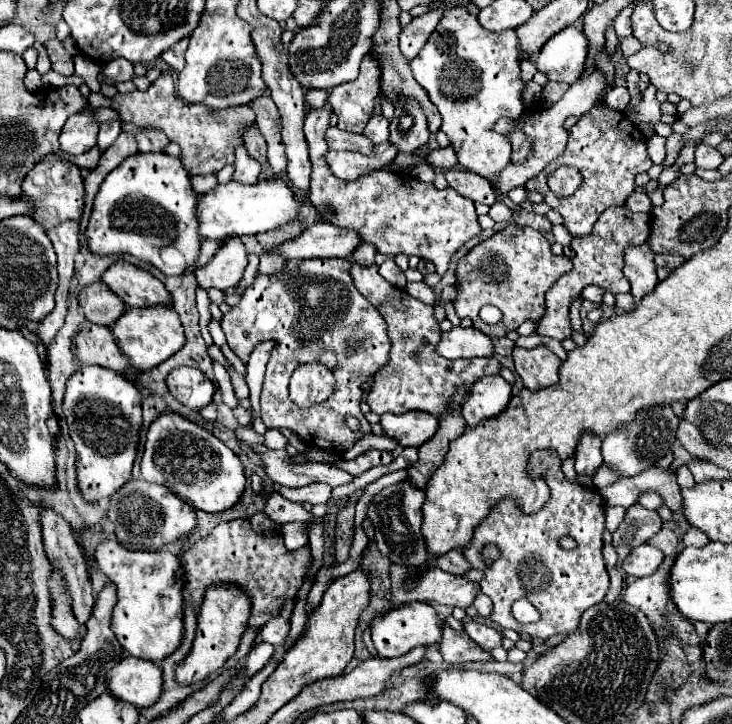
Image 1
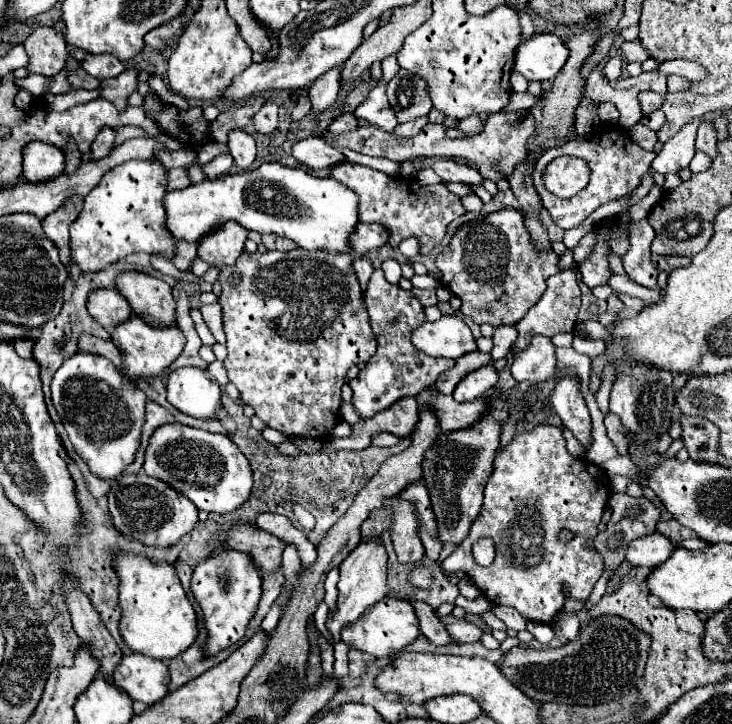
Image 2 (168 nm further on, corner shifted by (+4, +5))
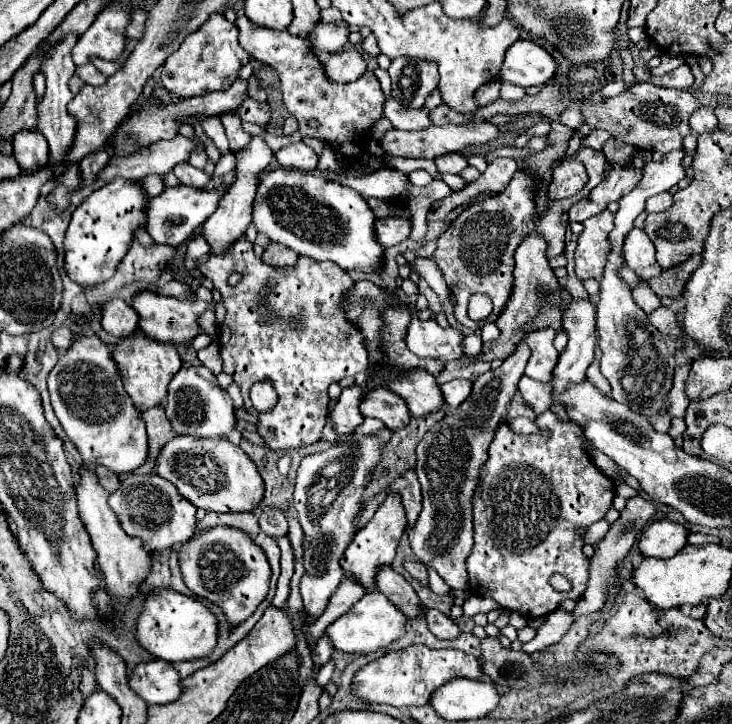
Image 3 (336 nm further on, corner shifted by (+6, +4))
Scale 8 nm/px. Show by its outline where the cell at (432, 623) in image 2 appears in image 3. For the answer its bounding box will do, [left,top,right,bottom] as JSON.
[376,565,422,619]

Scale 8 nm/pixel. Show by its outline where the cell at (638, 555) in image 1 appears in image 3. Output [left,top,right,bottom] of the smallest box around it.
[640,519,688,557]

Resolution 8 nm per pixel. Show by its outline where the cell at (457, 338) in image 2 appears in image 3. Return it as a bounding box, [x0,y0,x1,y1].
[404,305,464,361]

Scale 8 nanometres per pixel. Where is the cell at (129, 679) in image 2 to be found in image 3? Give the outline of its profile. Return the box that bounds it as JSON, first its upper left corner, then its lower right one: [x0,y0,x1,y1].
[128,659,182,705]

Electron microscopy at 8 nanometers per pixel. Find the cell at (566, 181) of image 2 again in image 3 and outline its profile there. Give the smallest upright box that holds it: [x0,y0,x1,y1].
[434,149,606,329]

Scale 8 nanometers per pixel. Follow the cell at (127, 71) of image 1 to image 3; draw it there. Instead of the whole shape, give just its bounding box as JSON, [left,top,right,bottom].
[76,63,108,85]

